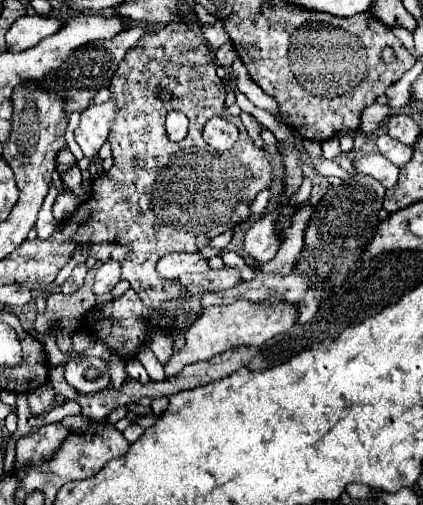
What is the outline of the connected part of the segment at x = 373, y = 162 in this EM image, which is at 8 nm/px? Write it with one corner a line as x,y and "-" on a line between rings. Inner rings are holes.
368,153
358,157
354,161
354,169
356,173
364,173
378,179
386,189
392,189
396,185
398,173
400,173
400,169
380,153

